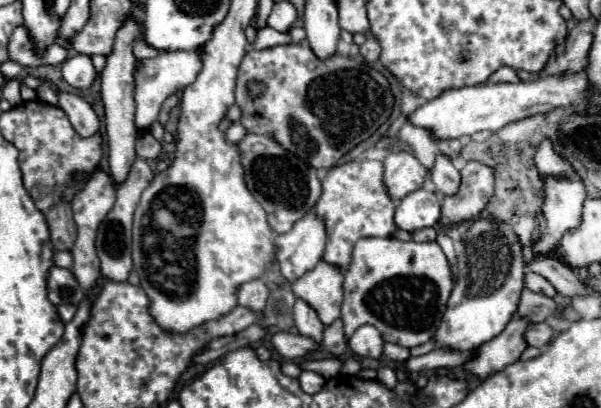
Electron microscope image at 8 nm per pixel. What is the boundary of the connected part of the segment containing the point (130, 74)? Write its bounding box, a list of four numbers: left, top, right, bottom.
[100,16,140,184]

